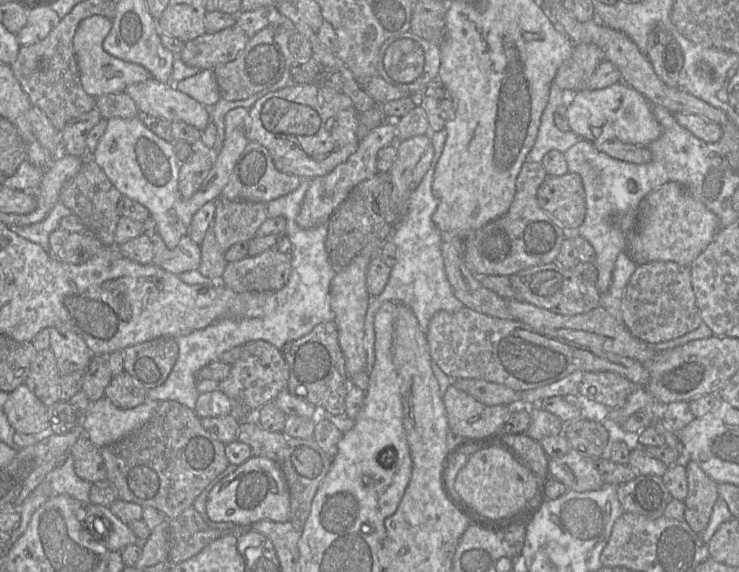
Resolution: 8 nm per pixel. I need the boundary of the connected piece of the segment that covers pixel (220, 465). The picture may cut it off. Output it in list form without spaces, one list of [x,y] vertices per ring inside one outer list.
[[[172,400],[156,403],[156,410],[142,427],[101,447],[100,453],[106,465],[107,479],[116,487],[118,499],[137,503],[142,507],[156,508],[168,520],[176,518],[191,507],[208,484],[230,464],[225,453],[225,444],[202,426],[201,418],[193,409]]]

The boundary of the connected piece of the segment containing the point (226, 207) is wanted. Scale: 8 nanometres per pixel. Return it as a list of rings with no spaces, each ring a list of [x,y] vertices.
[[[222,196],[215,201],[212,229],[222,251],[232,245],[250,241],[268,218],[266,204],[243,200],[229,200]]]

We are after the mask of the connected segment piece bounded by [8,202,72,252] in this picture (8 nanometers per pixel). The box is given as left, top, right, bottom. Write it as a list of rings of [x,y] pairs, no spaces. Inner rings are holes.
[[[58,202],[48,215],[40,222],[24,226],[8,226],[18,236],[38,244],[46,252],[50,251],[49,236],[59,228],[63,217],[71,215],[72,211]]]

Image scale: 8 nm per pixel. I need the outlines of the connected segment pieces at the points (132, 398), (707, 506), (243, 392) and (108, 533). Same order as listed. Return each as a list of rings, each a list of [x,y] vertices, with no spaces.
[[[122,371],[112,378],[104,396],[120,409],[131,409],[148,400],[147,391],[129,373]]]
[[[690,460],[685,468],[688,495],[684,500],[684,520],[696,534],[700,534],[707,527],[714,504],[720,497],[718,484],[695,461]]]
[[[253,340],[243,344],[239,359],[231,365],[229,375],[219,382],[221,390],[233,403],[243,403],[250,411],[256,411],[267,402],[274,401],[286,389],[289,367],[281,350],[264,340]]]
[[[86,503],[83,505],[83,524],[91,531],[89,521],[92,517],[94,532],[102,537],[109,551],[121,551],[126,546],[135,544],[138,540],[137,536],[130,529],[130,526],[122,522],[109,506]]]

